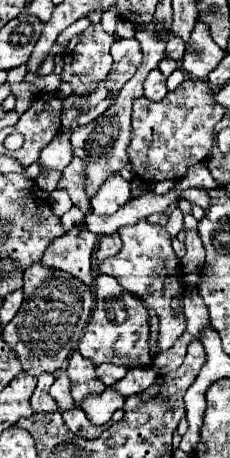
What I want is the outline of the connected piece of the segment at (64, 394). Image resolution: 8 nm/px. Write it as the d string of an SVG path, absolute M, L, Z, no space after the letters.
M64 371L56 377L54 385L50 387L50 395L60 405L60 411L66 411L68 407L74 407L74 399L70 397L70 381L68 381L68 375Z

